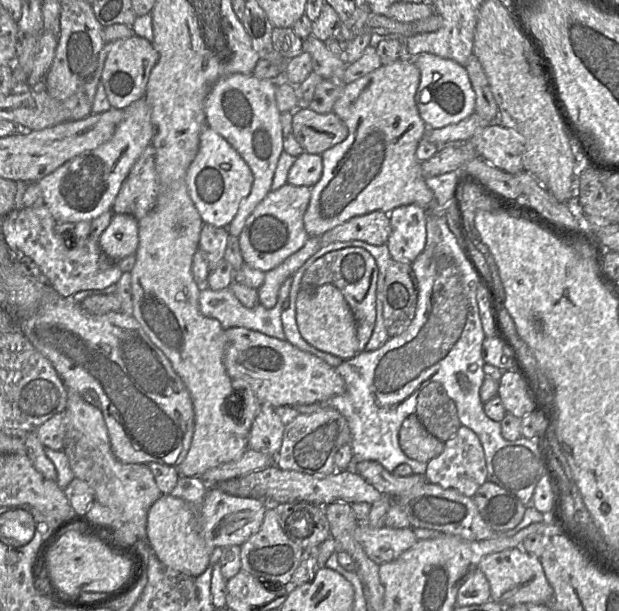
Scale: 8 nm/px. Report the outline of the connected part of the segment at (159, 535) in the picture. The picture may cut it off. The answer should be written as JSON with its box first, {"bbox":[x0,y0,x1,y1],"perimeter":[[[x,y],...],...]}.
{"bbox":[147,487,268,577],"perimeter":[[[210,487],[194,514],[183,499],[162,495],[153,503],[147,516],[147,540],[155,556],[167,567],[197,577],[209,565],[216,547],[241,546],[255,534],[264,519],[268,503],[257,498],[237,497]]]}

